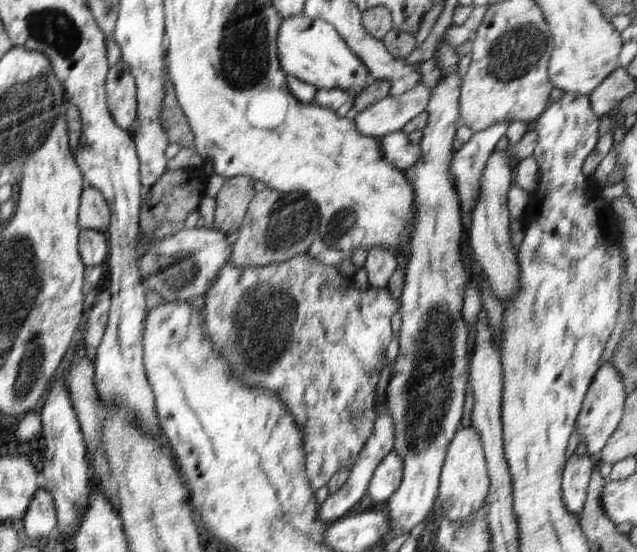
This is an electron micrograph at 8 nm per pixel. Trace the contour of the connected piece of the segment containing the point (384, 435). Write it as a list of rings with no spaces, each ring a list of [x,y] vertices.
[[[385,409],[383,412],[378,414],[378,417],[374,420],[372,435],[365,441],[362,451],[358,454],[357,460],[348,474],[347,480],[342,484],[342,488],[339,488],[339,490],[333,494],[329,494],[327,499],[319,504],[317,511],[318,519],[330,524],[341,519],[341,516],[343,516],[345,512],[349,512],[349,508],[355,506],[355,504],[365,496],[369,486],[369,481],[371,480],[375,469],[380,465],[380,462],[385,458],[385,455],[393,451],[393,447],[393,421],[389,412]]]

